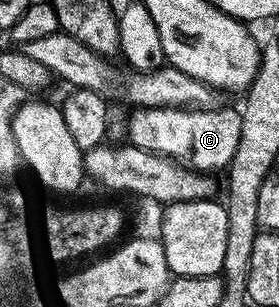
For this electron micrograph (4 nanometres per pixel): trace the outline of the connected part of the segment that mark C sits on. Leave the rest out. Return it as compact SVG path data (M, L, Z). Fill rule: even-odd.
M228 105L216 109L194 109L192 107L139 107L132 112L129 119L128 142L139 149L153 151L167 159L183 161L185 166L194 171L217 173L217 170L228 168L231 157L235 157L235 149L239 146L239 129L241 128L240 110L232 111Z

